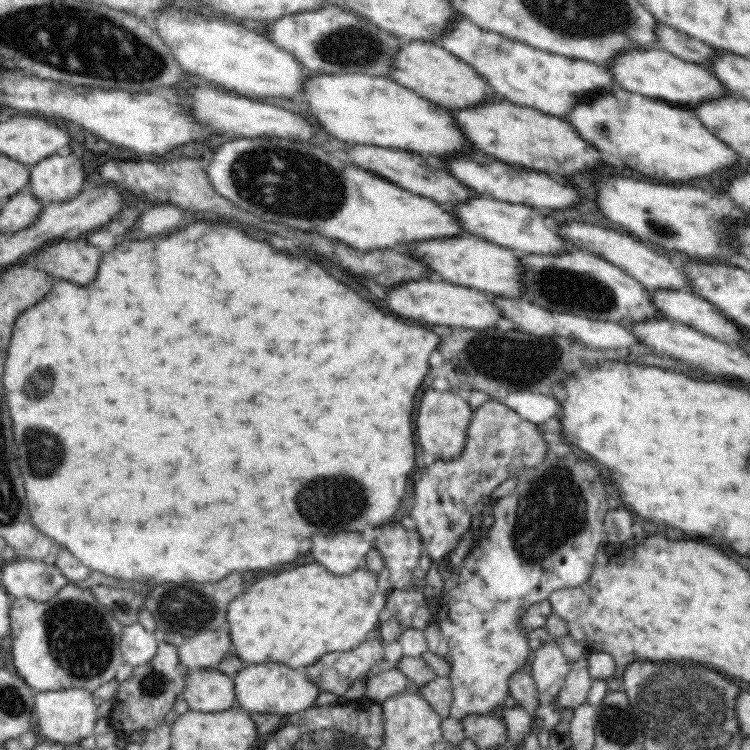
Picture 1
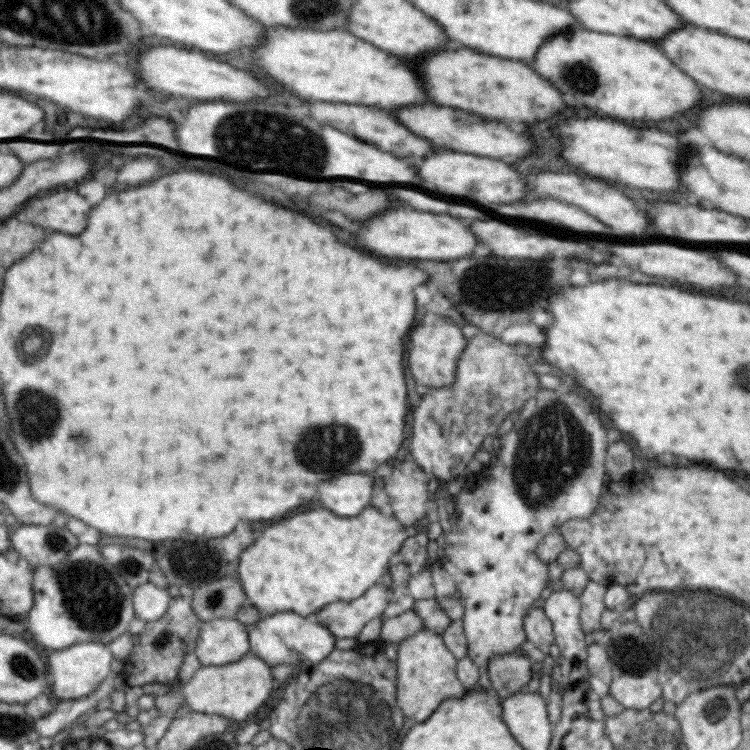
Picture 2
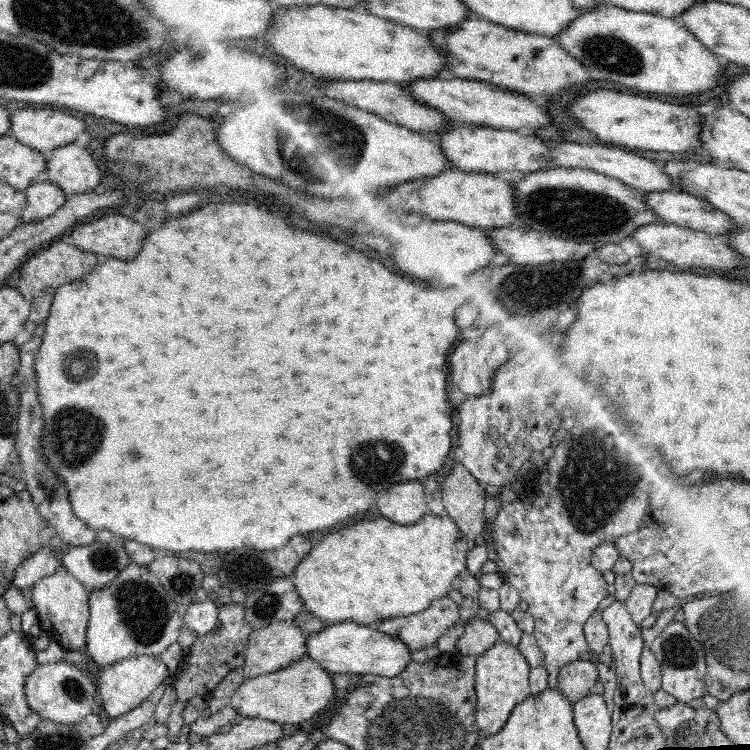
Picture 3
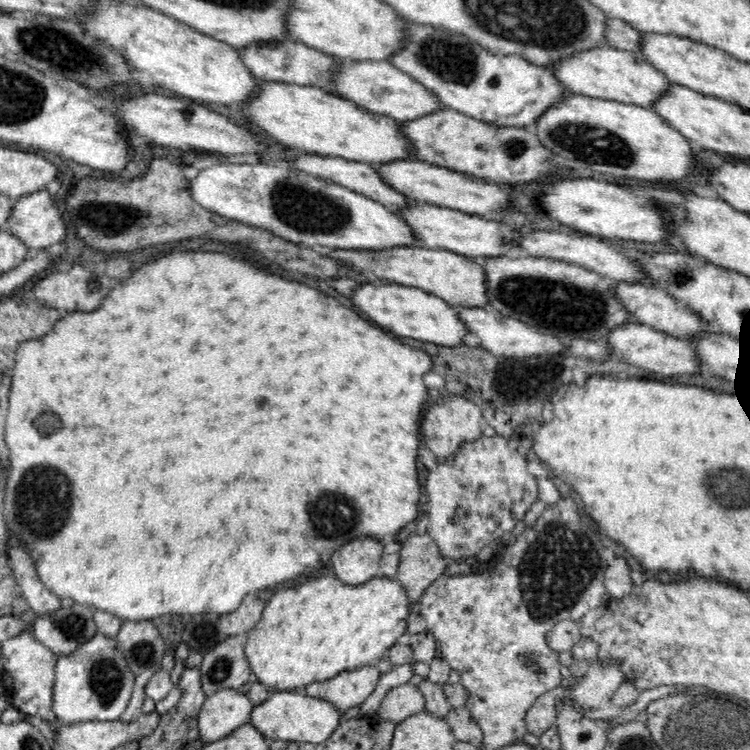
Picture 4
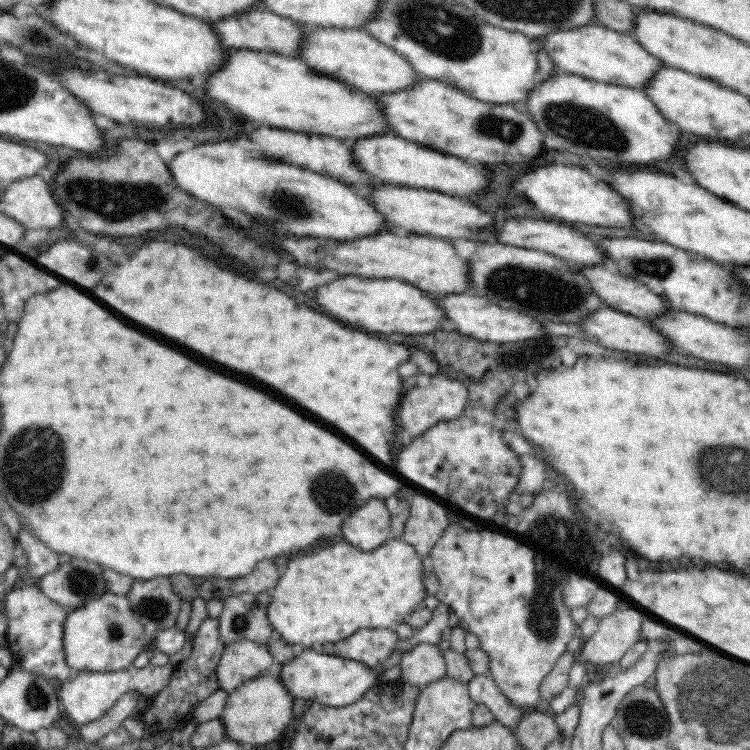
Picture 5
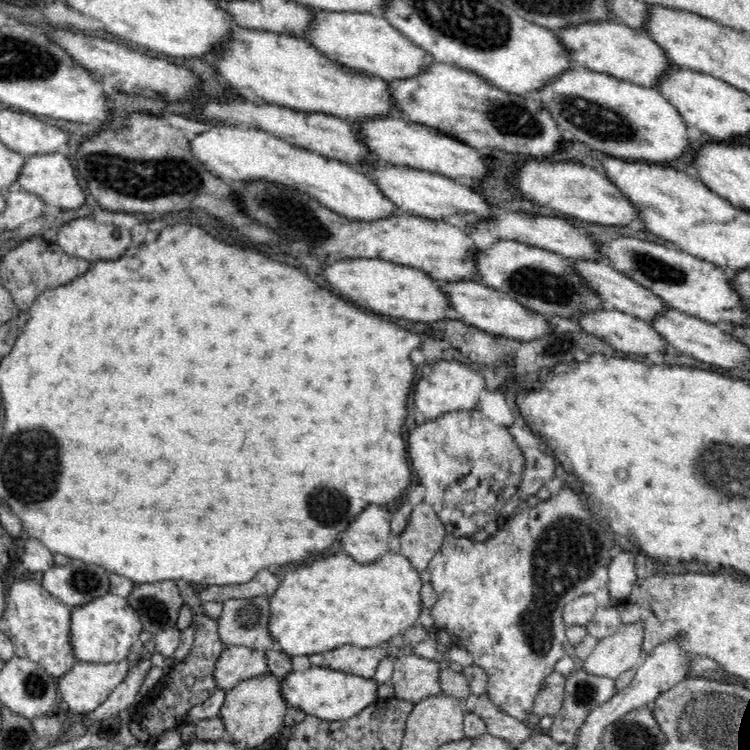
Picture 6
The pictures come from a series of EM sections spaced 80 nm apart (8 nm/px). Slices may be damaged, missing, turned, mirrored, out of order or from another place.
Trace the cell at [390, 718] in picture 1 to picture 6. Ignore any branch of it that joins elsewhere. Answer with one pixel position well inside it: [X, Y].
[440, 720]

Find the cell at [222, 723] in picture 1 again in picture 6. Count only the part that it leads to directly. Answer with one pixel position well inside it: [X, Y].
[254, 712]

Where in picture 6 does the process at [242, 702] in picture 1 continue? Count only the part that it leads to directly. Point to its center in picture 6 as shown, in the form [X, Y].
[331, 695]

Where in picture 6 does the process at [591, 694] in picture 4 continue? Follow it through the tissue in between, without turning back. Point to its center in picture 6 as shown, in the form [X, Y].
[612, 657]

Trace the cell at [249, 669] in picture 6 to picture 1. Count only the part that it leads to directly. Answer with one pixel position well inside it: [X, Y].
[209, 690]

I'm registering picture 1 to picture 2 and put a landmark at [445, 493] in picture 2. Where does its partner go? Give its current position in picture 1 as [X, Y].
[444, 554]

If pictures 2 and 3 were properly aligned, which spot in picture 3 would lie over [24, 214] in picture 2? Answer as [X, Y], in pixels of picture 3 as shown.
[71, 240]

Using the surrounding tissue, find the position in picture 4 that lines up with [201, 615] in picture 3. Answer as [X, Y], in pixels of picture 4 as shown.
[152, 683]

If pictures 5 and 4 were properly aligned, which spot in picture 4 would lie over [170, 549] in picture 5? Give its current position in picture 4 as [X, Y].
[167, 589]

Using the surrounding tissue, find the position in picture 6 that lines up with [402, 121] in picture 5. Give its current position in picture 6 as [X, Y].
[429, 112]

